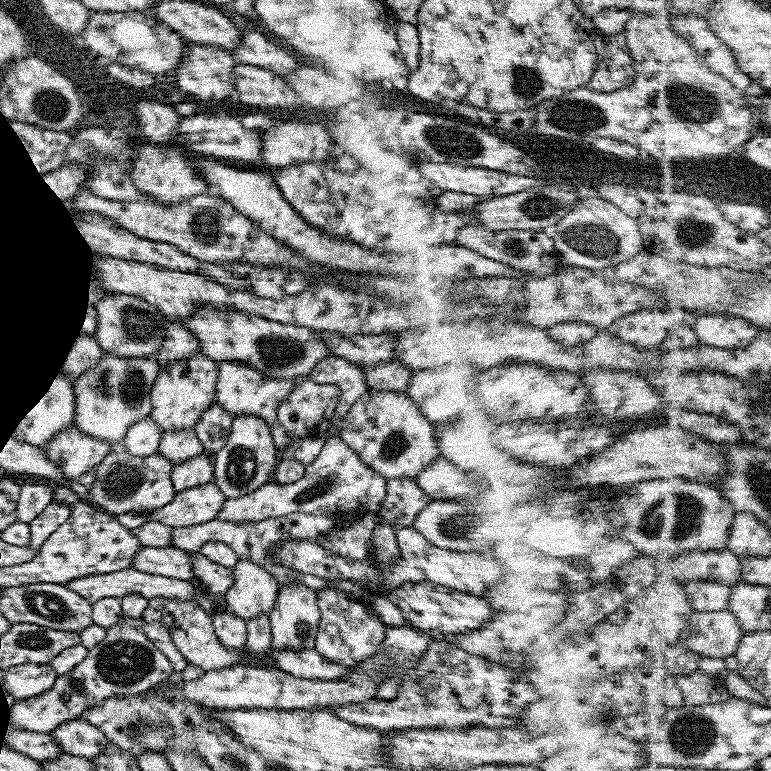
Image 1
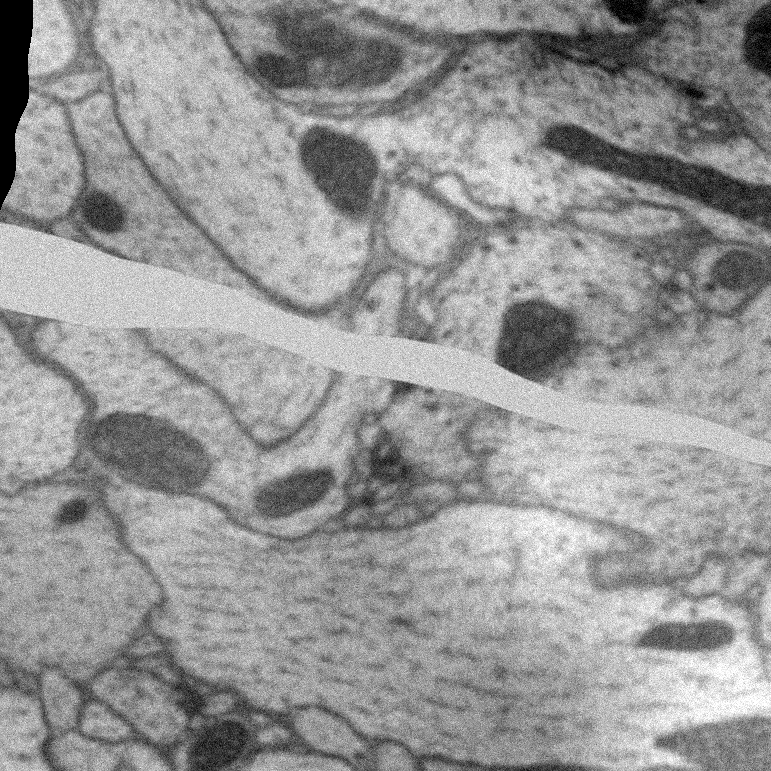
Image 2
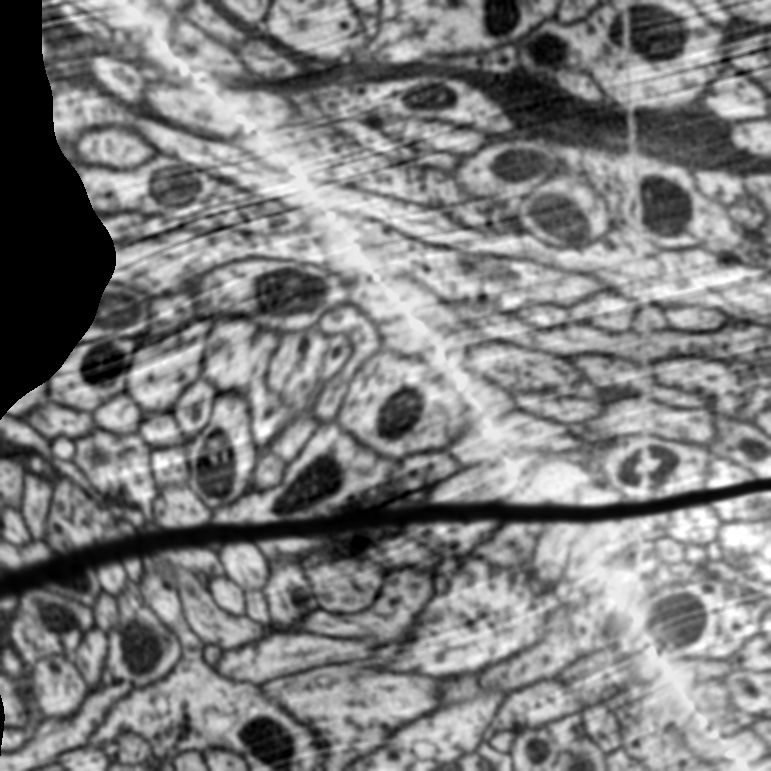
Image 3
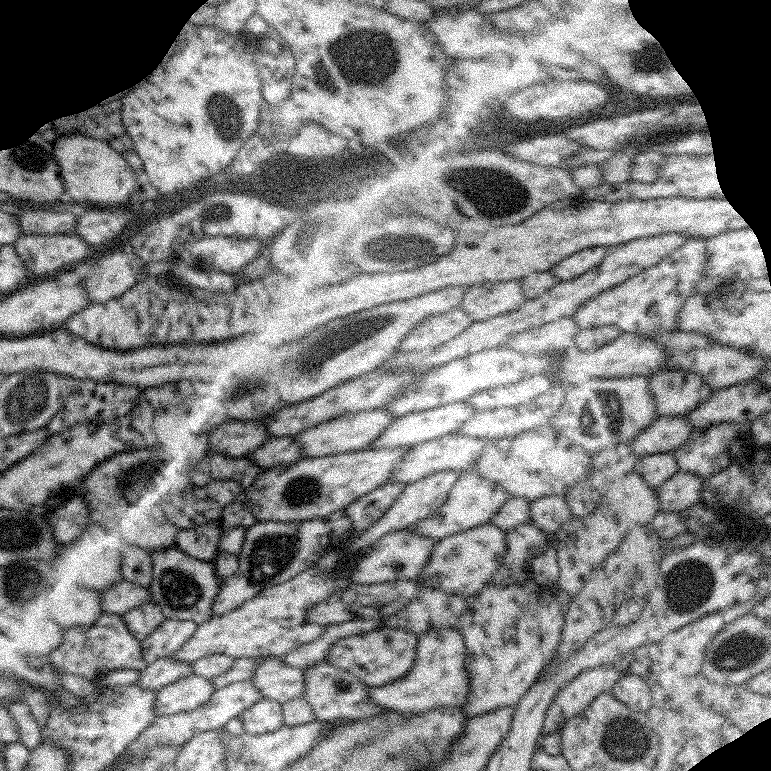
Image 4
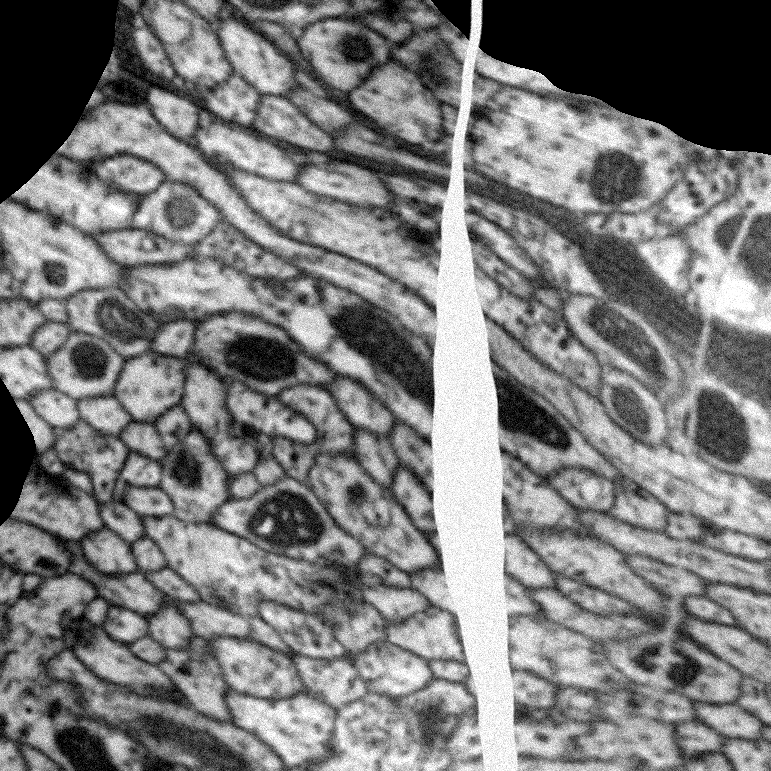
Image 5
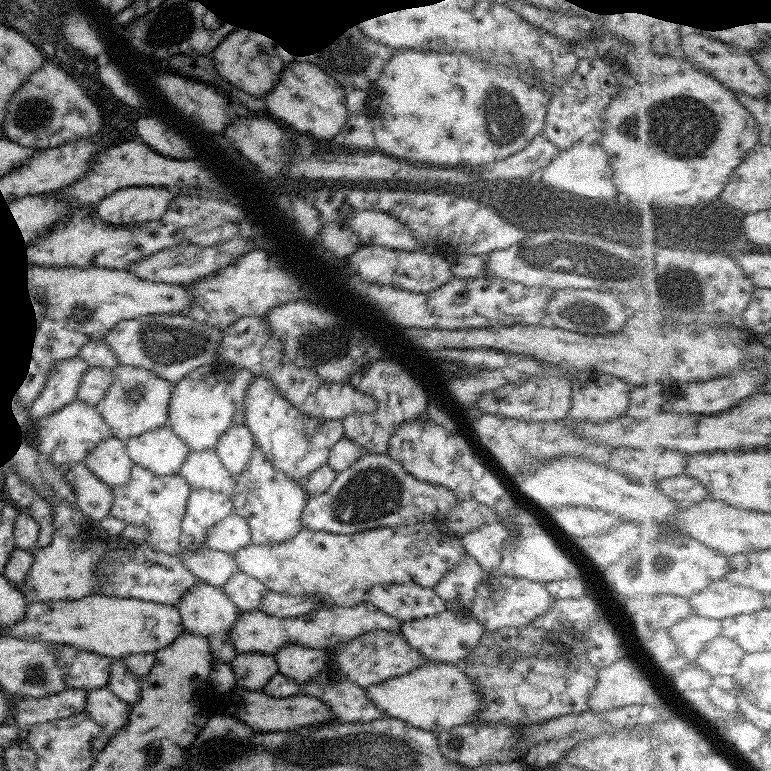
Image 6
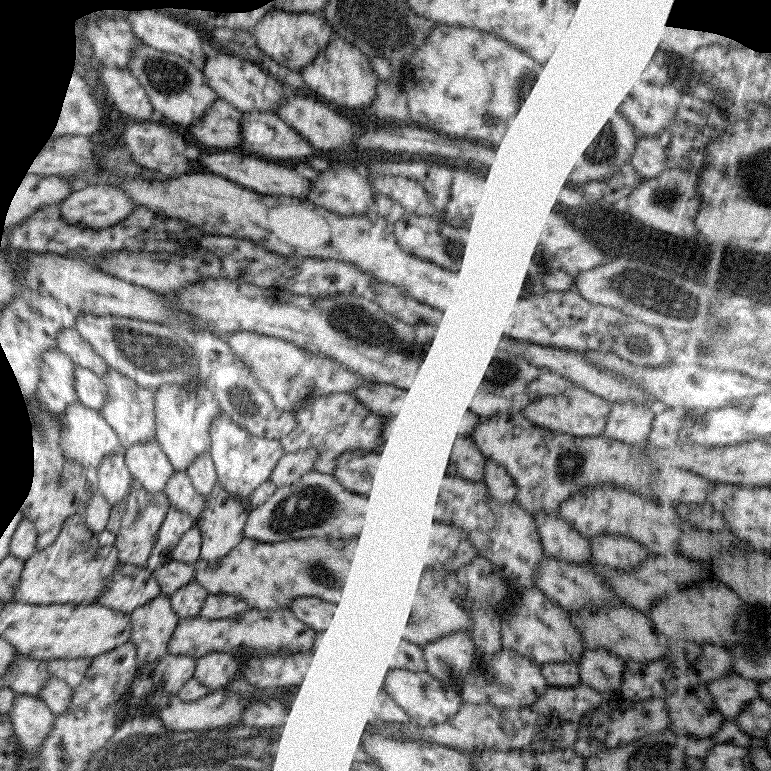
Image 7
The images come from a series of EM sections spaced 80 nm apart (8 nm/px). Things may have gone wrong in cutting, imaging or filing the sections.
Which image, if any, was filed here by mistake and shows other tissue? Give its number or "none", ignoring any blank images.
2

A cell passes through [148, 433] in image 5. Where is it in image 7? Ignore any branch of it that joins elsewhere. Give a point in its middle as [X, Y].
[178, 489]

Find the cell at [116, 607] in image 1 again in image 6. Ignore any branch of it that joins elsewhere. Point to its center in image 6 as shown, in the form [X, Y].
[122, 683]

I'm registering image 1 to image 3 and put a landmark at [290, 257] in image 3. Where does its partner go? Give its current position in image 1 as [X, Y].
[287, 321]

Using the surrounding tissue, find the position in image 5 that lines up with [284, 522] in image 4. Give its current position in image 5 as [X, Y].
[320, 504]

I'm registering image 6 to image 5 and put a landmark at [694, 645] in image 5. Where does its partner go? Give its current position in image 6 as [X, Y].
[669, 534]

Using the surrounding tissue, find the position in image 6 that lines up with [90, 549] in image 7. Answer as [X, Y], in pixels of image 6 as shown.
[101, 539]

